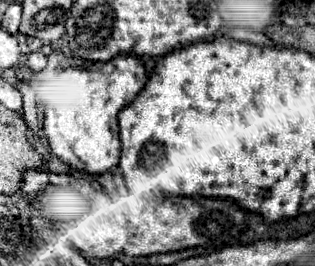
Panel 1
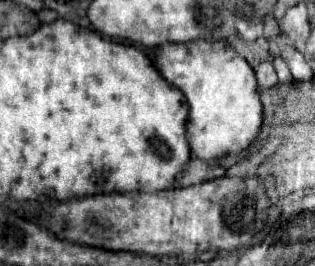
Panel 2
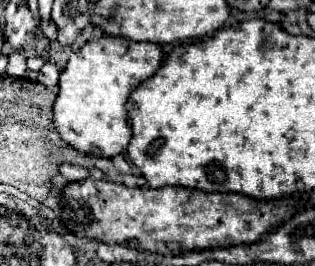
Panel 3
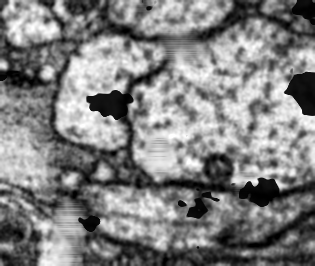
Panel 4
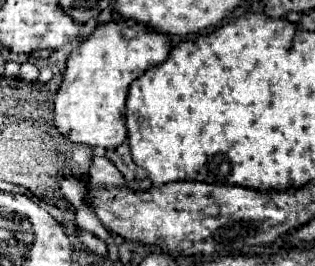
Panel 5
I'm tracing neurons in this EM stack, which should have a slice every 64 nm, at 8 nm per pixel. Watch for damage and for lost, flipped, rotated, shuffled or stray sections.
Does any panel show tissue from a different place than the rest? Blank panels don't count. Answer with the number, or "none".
none

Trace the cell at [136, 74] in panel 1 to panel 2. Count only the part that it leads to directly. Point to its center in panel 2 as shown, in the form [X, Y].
[225, 115]

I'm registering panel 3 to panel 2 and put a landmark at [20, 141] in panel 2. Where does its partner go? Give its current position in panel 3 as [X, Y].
[294, 141]

